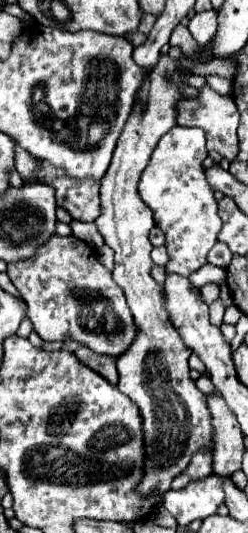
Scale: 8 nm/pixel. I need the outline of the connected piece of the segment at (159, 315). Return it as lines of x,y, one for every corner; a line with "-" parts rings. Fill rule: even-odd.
161,55
159,63
149,75
149,105
145,105
141,113
137,111
141,103
135,103
133,115
129,115
117,139
111,165
101,179
101,217
95,221
105,243
115,251
113,279
115,283
119,283
119,287
123,287
131,313
139,327
135,343
129,347
129,351
125,351
125,355
121,355
121,359
117,359
117,387
121,393
133,399
133,403
139,405
143,417
147,463
143,483
139,485
141,495
163,495
171,487
173,477
185,471
191,455
197,449
213,449
213,445
209,443
213,425
209,419
205,395
189,377
187,359
193,351
189,351
189,347
183,343
181,335
169,319
169,313
165,311
163,287
149,275
151,267
155,265
151,259
153,245
149,243
149,231
153,229
155,221
151,209
145,207
145,201
137,191
141,173
149,163
153,147
157,145
161,135
175,127
175,105
177,99
181,99
179,89
183,87
183,71
177,69
177,63
179,61
171,59
169,55

